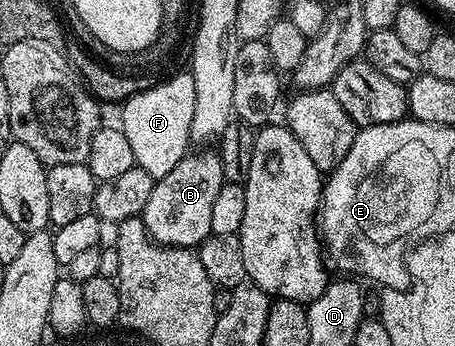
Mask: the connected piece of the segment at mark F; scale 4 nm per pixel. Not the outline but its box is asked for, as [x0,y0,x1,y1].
[118,71,194,178]

